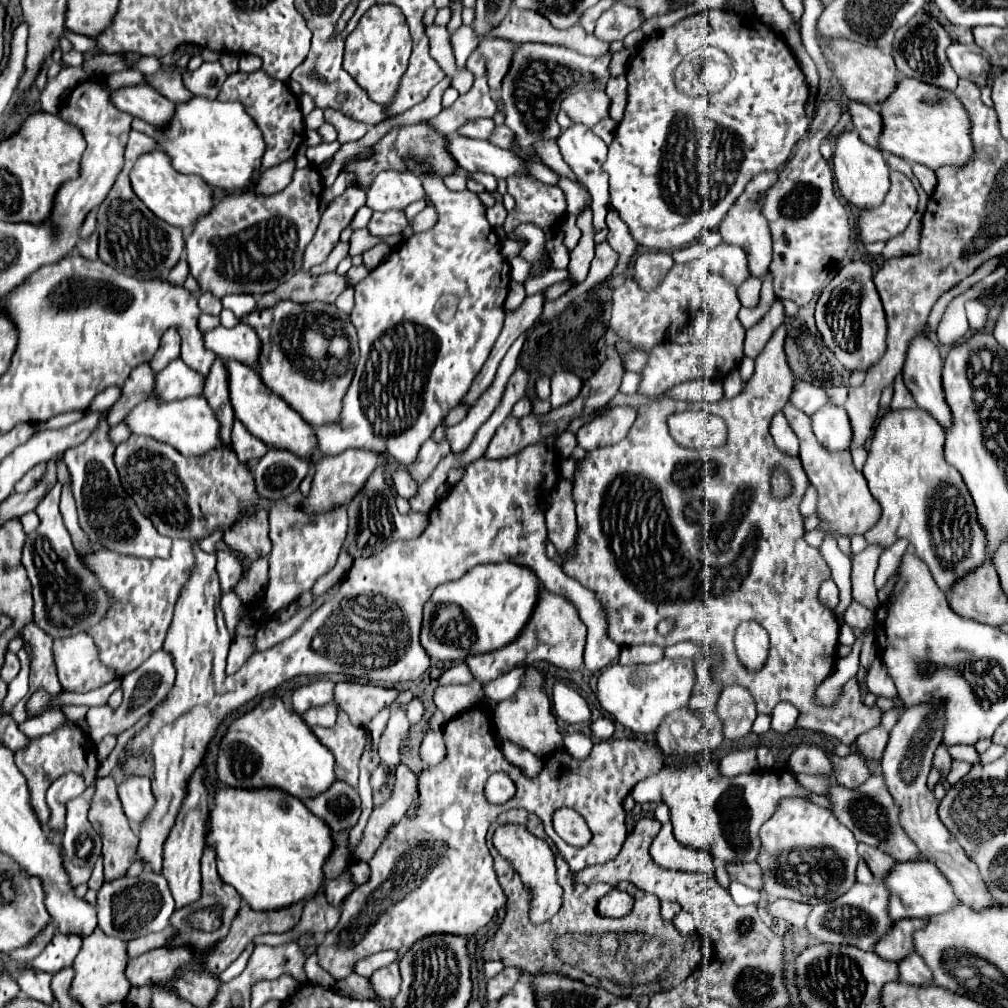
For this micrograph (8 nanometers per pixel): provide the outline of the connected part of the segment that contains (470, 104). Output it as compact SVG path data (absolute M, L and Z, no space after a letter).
M477 50L469 56L467 68L475 74L473 88L467 94L461 94L451 108L441 110L441 114L431 118L431 124L445 134L457 132L471 120L493 118L497 112L497 104L491 98L491 90L485 82L485 60L481 58L481 54L477 54Z

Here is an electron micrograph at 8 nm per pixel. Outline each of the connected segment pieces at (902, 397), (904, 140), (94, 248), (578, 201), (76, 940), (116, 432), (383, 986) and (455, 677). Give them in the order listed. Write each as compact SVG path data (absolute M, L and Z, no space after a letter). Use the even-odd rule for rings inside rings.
M899 374L897 378L895 378L895 394L893 394L893 400L891 400L891 408L895 410L899 410L899 408L915 408L917 404L915 404L915 400L913 400L913 396L911 396L911 392L905 388L905 384L903 384L903 376Z
M901 78L893 98L881 104L885 130L881 150L891 152L915 164L929 166L933 172L941 166L965 166L973 160L975 146L971 140L971 118L955 92L929 86L921 80Z
M93 233L89 238L79 238L76 247L79 248L79 252L89 258L89 260L95 260L98 258L98 234Z
M563 176L561 182L559 182L559 186L561 186L561 190L565 190L565 196L567 196L567 212L569 214L575 214L577 216L583 210L583 206L591 202L589 194L581 186L577 186L575 182L571 182L569 178Z
M55 930L55 936L45 946L45 950L37 958L33 958L29 964L21 966L19 972L41 970L41 972L55 974L57 970L61 970L65 966L71 966L71 962L77 956L77 950L81 950L81 936L61 934L59 930Z
M125 420L123 422L119 422L115 428L111 428L111 438L113 438L113 442L115 444L119 444L119 442L123 442L125 438L129 438L131 436L131 430L129 430L129 426L125 424Z
M397 962L379 968L369 978L369 982L379 1000L393 1000L399 994L399 986L401 986L401 974L399 974Z
M460 662L445 670L438 682L440 685L468 684L472 680L473 675L471 674L467 664L465 662Z

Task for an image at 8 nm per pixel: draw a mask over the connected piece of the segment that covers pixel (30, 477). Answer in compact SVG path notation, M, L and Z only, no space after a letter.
M37 464L33 470L29 470L17 484L15 484L15 492L27 492L31 490L45 474L45 464Z

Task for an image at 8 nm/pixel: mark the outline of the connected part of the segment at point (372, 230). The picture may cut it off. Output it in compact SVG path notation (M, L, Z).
M391 210L391 212L373 212L371 222L367 224L369 234L373 236L393 236L393 234L401 234L407 226L407 218L405 212L401 210Z

